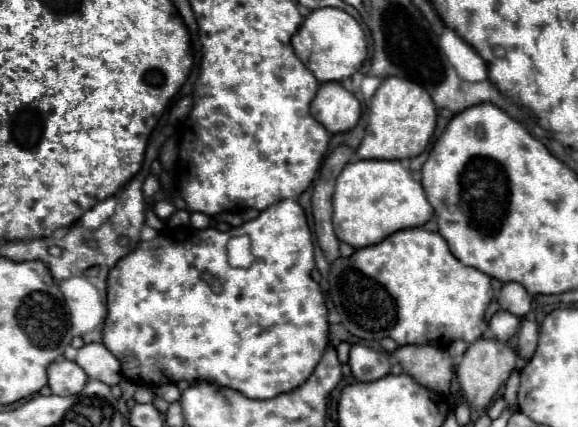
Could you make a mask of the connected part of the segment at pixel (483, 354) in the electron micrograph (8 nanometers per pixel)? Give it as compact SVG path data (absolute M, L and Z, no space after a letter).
M480 338L476 340L476 344L472 344L464 356L462 362L456 368L460 386L462 386L462 398L466 398L474 408L484 410L490 402L492 396L500 390L500 386L504 386L504 382L508 380L510 372L516 366L516 358L518 354L514 352L514 348L506 342L498 342L494 338Z

